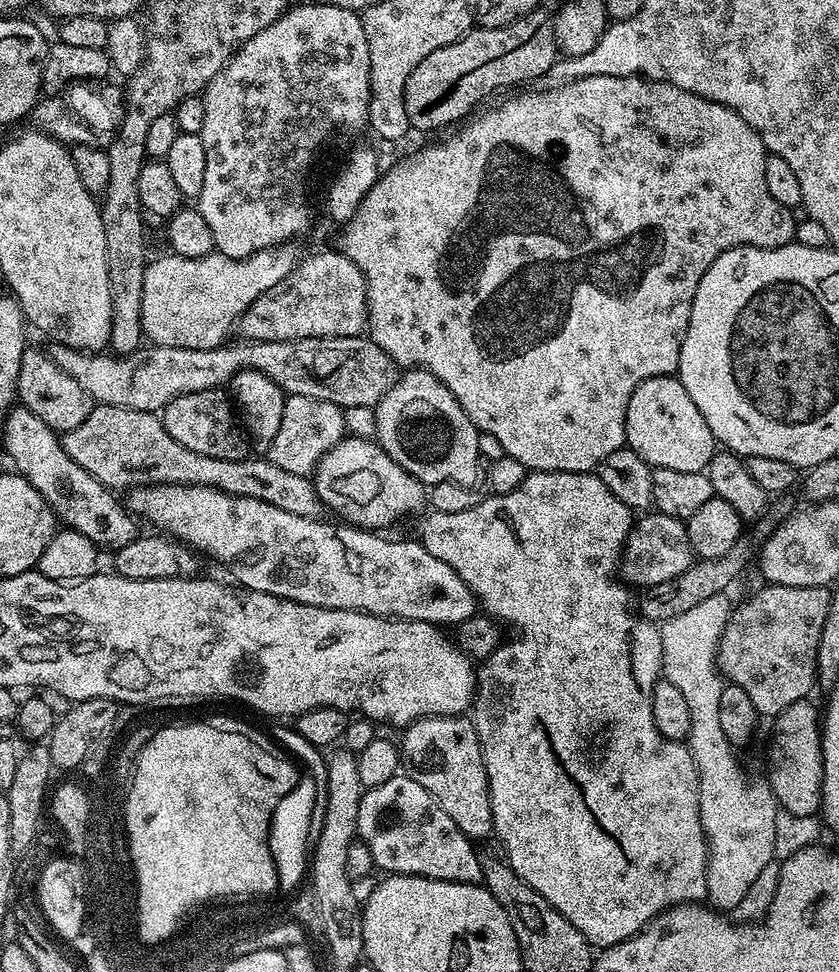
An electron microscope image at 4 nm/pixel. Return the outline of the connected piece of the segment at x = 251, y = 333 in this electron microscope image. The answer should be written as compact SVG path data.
M316 252L299 261L290 275L282 278L278 286L270 286L266 294L254 301L238 321L238 332L243 339L262 342L286 342L302 338L322 338L323 336L359 336L368 322L368 287L362 270L350 262L343 252Z

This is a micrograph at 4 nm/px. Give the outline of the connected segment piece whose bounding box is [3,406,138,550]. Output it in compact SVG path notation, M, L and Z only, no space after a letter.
M13 406L3 420L4 448L16 467L13 468L15 475L26 478L26 482L30 482L30 486L34 486L34 490L46 498L52 513L63 527L86 534L86 538L90 538L90 542L94 542L100 550L115 550L136 539L137 521L121 501L120 504L116 501L117 493L98 482L94 474L82 470L82 466L78 466L78 462L66 454L61 437L46 426L38 414L23 406Z

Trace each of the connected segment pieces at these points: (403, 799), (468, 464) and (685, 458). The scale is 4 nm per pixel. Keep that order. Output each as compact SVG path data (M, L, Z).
M407 774L365 791L358 806L356 835L370 846L376 868L385 868L385 873L429 876L431 880L451 880L458 884L474 884L481 879L480 857L472 849L473 841L456 829L446 810Z
M414 368L405 371L393 384L390 390L375 406L377 430L375 439L381 450L390 454L402 470L406 470L416 480L425 486L433 486L449 480L458 486L473 487L482 476L482 457L478 450L480 432L471 418L462 410L458 398L450 394L447 386L437 376L430 374L427 368Z
M675 375L655 376L638 386L630 398L630 406L626 406L626 434L627 447L638 454L648 467L665 468L666 470L682 470L683 472L703 472L708 463L718 451L718 445L710 426L706 426L706 418L702 418L702 410L694 406L694 398L686 394L686 386Z

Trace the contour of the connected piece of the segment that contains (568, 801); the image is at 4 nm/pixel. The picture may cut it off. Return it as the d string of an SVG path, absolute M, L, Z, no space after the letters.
M529 471L524 477L522 486L518 486L518 490L510 490L510 494L502 494L501 496L495 494L485 495L476 505L470 509L462 510L461 513L440 513L432 510L428 514L429 516L424 520L424 536L422 535L424 548L430 550L430 554L434 554L434 558L442 558L442 562L446 562L446 566L450 566L456 571L458 578L462 578L462 582L466 582L466 586L470 586L470 590L477 598L479 607L487 615L495 618L497 621L503 622L505 625L507 625L506 623L513 624L516 627L517 634L520 635L514 637L513 640L505 639L500 647L494 650L494 654L487 656L479 665L476 695L470 709L470 719L472 725L476 727L476 733L482 746L482 758L486 766L486 778L488 779L488 789L490 790L490 810L492 811L492 830L495 839L500 839L500 844L504 847L504 852L502 852L503 859L513 868L514 873L518 874L518 877L523 882L526 882L527 886L533 887L538 894L546 898L554 910L558 910L558 913L562 914L563 918L568 919L571 924L577 927L577 930L585 936L590 945L600 950L611 948L613 944L628 940L631 936L643 930L654 917L659 916L662 912L667 912L669 908L675 908L678 904L695 904L703 901L708 894L706 890L708 843L704 837L702 818L698 810L698 770L694 766L694 758L690 754L687 743L678 740L667 740L658 730L656 719L654 718L652 699L654 698L656 683L662 678L664 670L662 666L662 638L660 637L660 630L653 621L647 620L646 617L640 615L639 611L634 610L634 596L632 600L631 594L627 592L629 589L621 583L617 576L620 567L620 558L624 554L624 543L628 541L628 534L632 531L632 525L634 523L633 509L627 508L622 502L618 502L618 498L614 498L614 494L610 494L610 490L606 490L606 482L602 482L602 478L596 475L595 471Z

